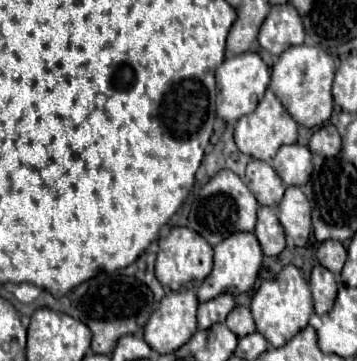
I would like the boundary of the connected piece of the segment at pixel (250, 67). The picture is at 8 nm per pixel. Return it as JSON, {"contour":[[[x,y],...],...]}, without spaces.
{"contour":[[[243,53],[225,59],[217,67],[215,79],[217,79],[217,117],[221,117],[223,121],[237,121],[243,115],[253,113],[257,103],[263,99],[265,89],[269,85],[269,67],[257,53]]]}

